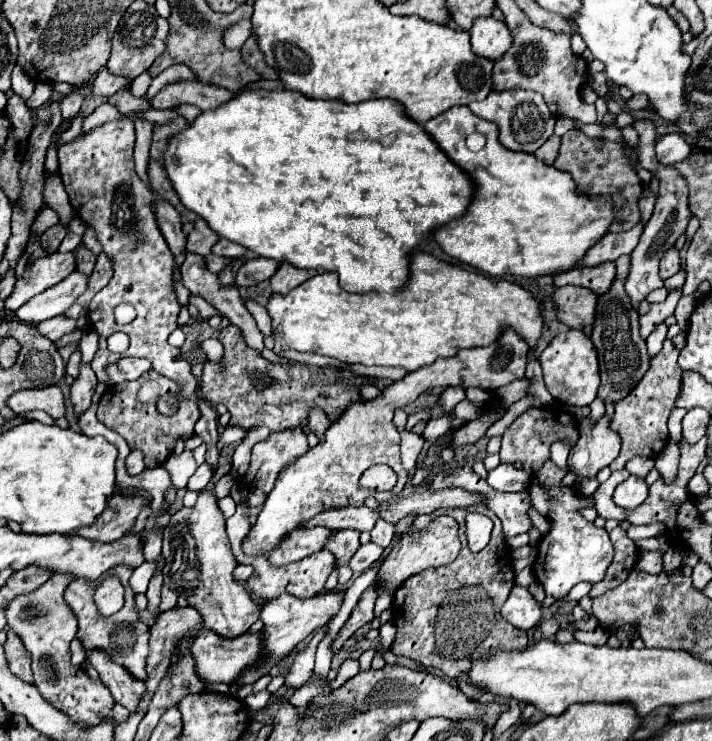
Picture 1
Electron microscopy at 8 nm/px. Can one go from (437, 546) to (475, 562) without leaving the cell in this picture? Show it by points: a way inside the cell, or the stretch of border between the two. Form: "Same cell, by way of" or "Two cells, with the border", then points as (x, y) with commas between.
Two cells, with the border (412, 577), (412, 575), (432, 567), (448, 566), (460, 554), (461, 543), (457, 521), (448, 515), (436, 517)

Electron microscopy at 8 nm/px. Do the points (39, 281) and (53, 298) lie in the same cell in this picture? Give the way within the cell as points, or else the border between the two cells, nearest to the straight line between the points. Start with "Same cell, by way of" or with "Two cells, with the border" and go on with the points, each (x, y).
Two cells, with the border (11, 314), (32, 299), (34, 295), (39, 295), (49, 288), (59, 285), (68, 275), (71, 275), (76, 270)

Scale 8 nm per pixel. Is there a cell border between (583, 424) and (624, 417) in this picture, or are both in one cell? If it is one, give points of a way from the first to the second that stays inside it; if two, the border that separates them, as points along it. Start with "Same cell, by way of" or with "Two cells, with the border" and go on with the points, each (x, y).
Two cells, with the border (610, 466), (610, 463), (618, 457), (621, 451), (621, 437), (620, 434), (617, 434), (616, 430), (612, 429), (611, 419)

